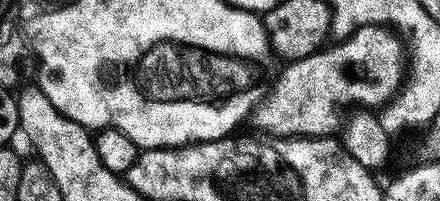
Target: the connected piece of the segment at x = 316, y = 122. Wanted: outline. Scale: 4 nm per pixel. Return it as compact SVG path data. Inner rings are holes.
M384 25L359 27L348 38L333 42L333 47L328 45L310 56L291 60L287 64L288 75L281 74L270 91L270 103L276 106L276 111L265 106L259 112L260 123L268 130L265 132L272 137L328 137L333 134L332 127L340 123L336 116L340 107L348 107L351 103L357 103L360 109L376 109L372 107L382 106L396 90L396 94L401 90L406 79L406 47L405 44L404 47L400 44L399 38L401 36L395 30Z

